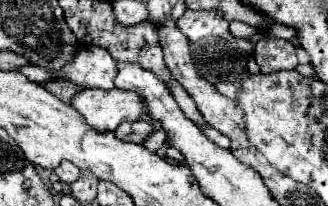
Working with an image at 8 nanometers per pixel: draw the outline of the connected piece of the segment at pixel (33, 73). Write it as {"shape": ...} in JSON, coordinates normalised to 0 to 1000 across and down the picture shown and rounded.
{"shape":[[[91,316],[67,325],[61,340],[67,364],[76,364],[91,393],[110,393],[110,403],[134,403],[134,393],[152,393],[165,383],[165,364],[152,345],[134,345],[128,325],[91,325]]]}

